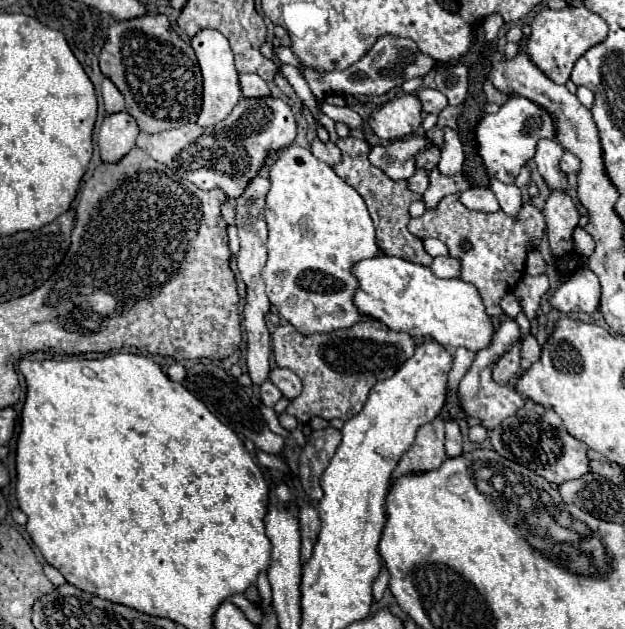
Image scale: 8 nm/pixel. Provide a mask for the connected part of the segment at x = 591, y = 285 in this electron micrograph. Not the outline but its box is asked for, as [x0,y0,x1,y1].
[551,268,601,314]

